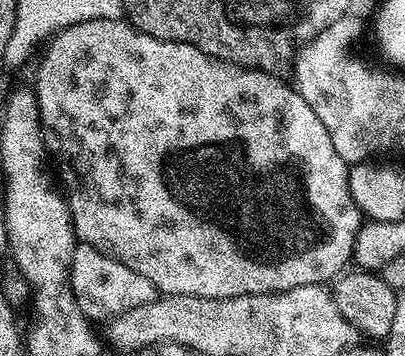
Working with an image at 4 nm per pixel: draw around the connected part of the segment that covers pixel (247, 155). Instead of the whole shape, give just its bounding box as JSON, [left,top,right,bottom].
[32,18,364,300]

